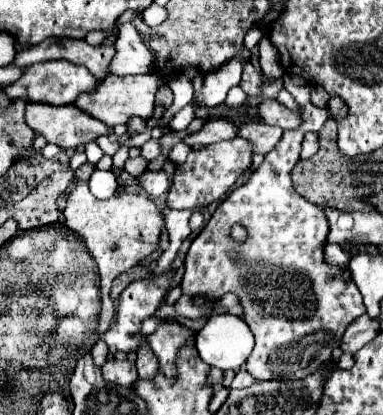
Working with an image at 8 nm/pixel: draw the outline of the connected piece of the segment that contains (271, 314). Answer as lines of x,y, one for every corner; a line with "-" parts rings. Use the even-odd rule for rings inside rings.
309,129
285,131
275,149
265,157
261,167
253,171
251,179
229,193
229,197
217,207
209,223
193,239
185,257
185,273
181,281
183,295
207,295
219,299
223,293
237,293
243,303
243,319
255,335
255,349
247,361
247,371
257,381
269,379
305,379
309,373
321,369
331,359
333,349
339,347
343,331
351,321
365,313
361,293
349,273
341,267
329,267
323,259
323,247
329,233
327,217
319,205
303,199
293,183
291,169
299,161
301,141
-
241,223
249,237
245,245
237,245
231,239
231,227

